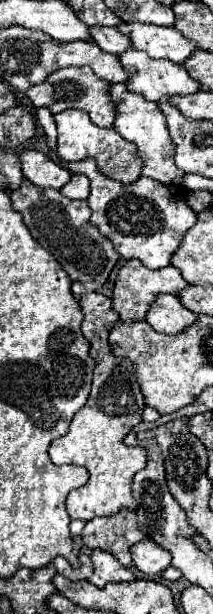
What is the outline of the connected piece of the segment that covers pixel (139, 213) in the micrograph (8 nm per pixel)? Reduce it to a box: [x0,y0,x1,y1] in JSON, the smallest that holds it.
[37,106,197,268]

